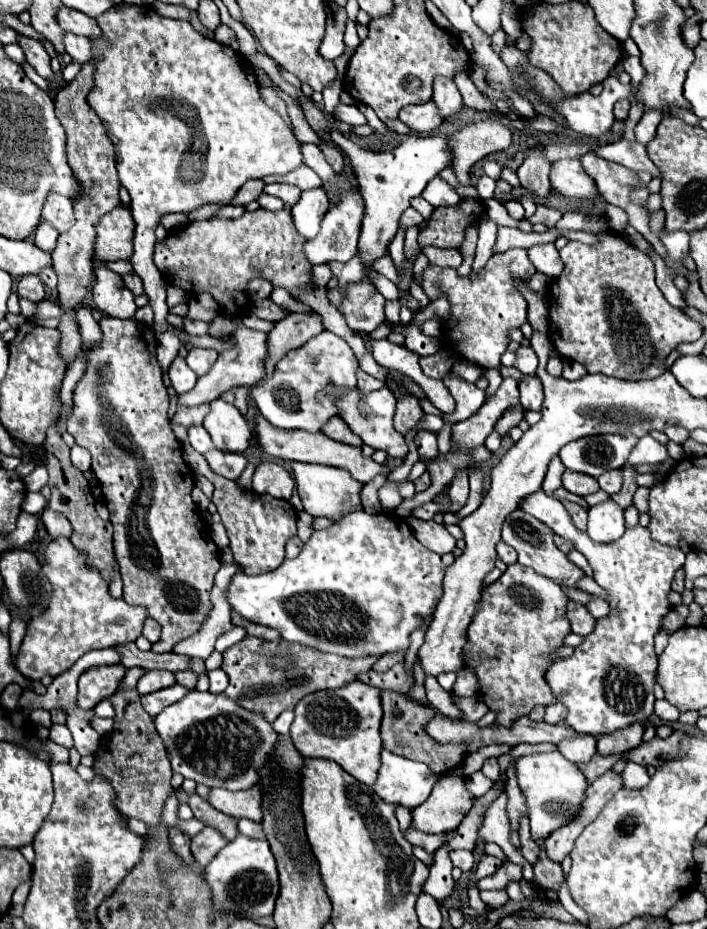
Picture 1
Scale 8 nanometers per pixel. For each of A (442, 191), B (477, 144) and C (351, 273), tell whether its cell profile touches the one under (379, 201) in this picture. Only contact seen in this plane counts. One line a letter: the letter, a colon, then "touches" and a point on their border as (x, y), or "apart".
A: touches (429, 181)
B: touches (449, 151)
C: touches (361, 263)

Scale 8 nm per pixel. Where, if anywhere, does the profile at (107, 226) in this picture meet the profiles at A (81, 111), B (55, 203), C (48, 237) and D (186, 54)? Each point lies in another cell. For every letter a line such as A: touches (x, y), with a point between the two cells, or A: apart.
A: touches (96, 231)
B: apart
C: apart
D: touches (134, 232)

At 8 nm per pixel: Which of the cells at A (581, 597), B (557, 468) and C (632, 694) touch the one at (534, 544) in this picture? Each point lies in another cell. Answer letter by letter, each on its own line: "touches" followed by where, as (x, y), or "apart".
A: touches (570, 587)
B: apart
C: touches (537, 519)

